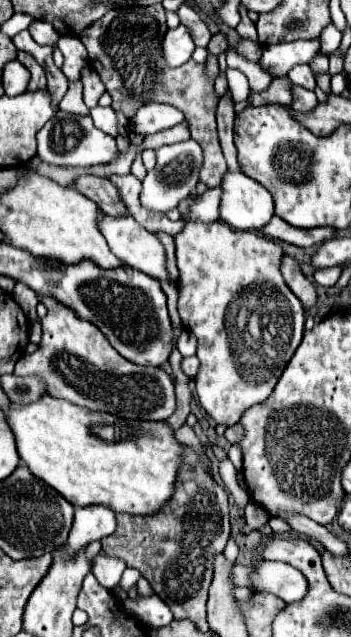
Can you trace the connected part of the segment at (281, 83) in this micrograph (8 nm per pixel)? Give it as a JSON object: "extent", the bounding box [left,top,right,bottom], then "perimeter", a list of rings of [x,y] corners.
{"extent":[248,77,292,105],"perimeter":[[[274,77],[270,87],[264,91],[252,91],[248,97],[250,105],[268,105],[268,103],[278,103],[278,105],[290,105],[292,103],[292,91],[290,91],[290,81],[282,77]]]}

